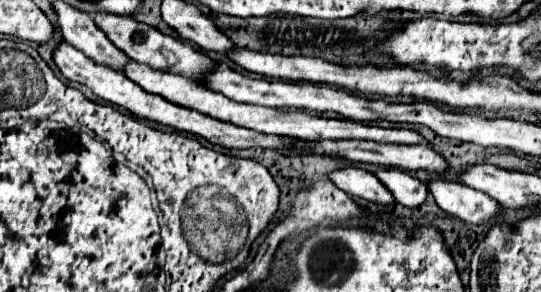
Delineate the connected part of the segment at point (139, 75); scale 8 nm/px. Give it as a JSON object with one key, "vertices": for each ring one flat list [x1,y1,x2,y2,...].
{"vertices":[[129,60,123,70,121,70,129,80,133,80,137,86,141,86,149,94,157,94,177,106,185,106,189,110,199,110,201,114,207,114,215,120,221,122,231,122,235,126,243,126,261,134,275,134,275,136,291,136,291,138,335,138,335,140,345,140,345,138,359,138,359,140,375,140,375,142,393,142,393,144,427,144,427,140,415,132,415,130,391,130,391,128,375,128,375,126,365,126,363,122,353,122,353,120,335,120,335,118,321,118,311,112,281,112,277,108,267,108,267,106,257,106,257,104,241,104,231,98,225,98,219,92,211,92,197,82,179,76,179,74,169,74,165,70,155,70,147,64,139,64,135,60]]}

